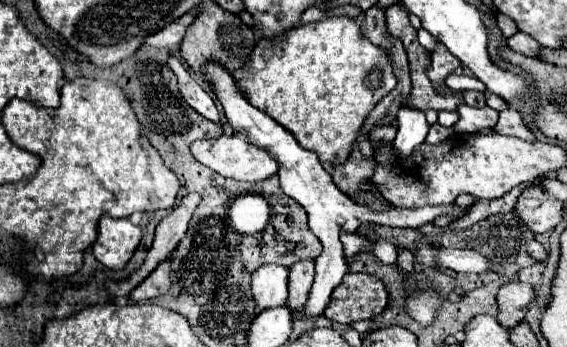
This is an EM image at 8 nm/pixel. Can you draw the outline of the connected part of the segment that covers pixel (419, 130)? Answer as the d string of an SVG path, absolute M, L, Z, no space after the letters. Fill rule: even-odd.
M401 107L397 115L397 137L393 141L393 147L399 155L411 157L415 149L425 141L429 131L425 113L415 113L415 109Z

